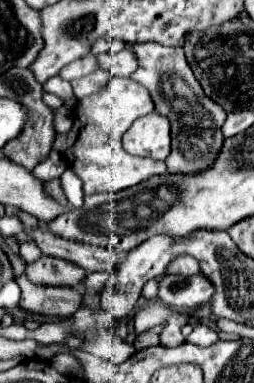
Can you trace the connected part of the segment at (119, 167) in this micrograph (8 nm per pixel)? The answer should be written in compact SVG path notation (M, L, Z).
M111 77L107 87L99 93L83 97L77 109L73 111L73 127L67 135L57 135L55 149L61 151L69 167L83 179L85 195L93 193L117 193L127 187L139 185L153 175L165 173L165 163L157 161L151 163L147 157L129 155L123 145L121 137L127 127L137 119L153 111L153 101L149 91L141 87L141 83L133 81L131 77Z

